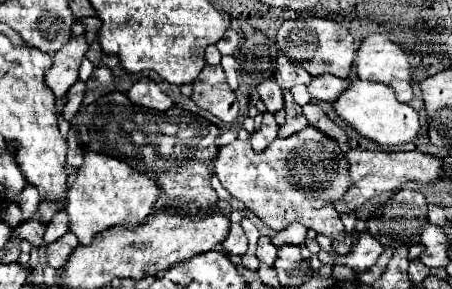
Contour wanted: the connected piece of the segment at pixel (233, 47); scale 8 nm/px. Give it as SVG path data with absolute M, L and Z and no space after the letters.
M227 29L225 35L223 35L223 39L217 43L217 49L223 55L233 55L239 49L239 43L241 43L241 35L235 29Z

